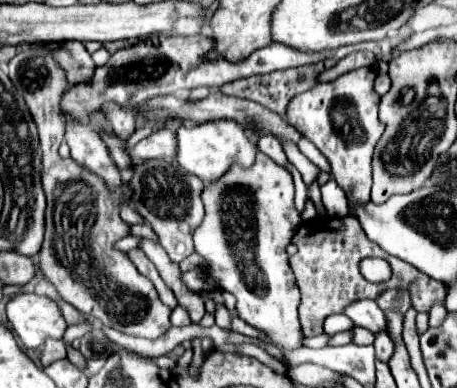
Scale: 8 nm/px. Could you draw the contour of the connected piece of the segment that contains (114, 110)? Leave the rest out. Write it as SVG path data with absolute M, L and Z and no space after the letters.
M105 105L105 113L103 113L105 121L109 121L109 125L115 129L115 133L127 141L133 131L135 131L135 117L129 113L129 109L121 109L119 105Z

